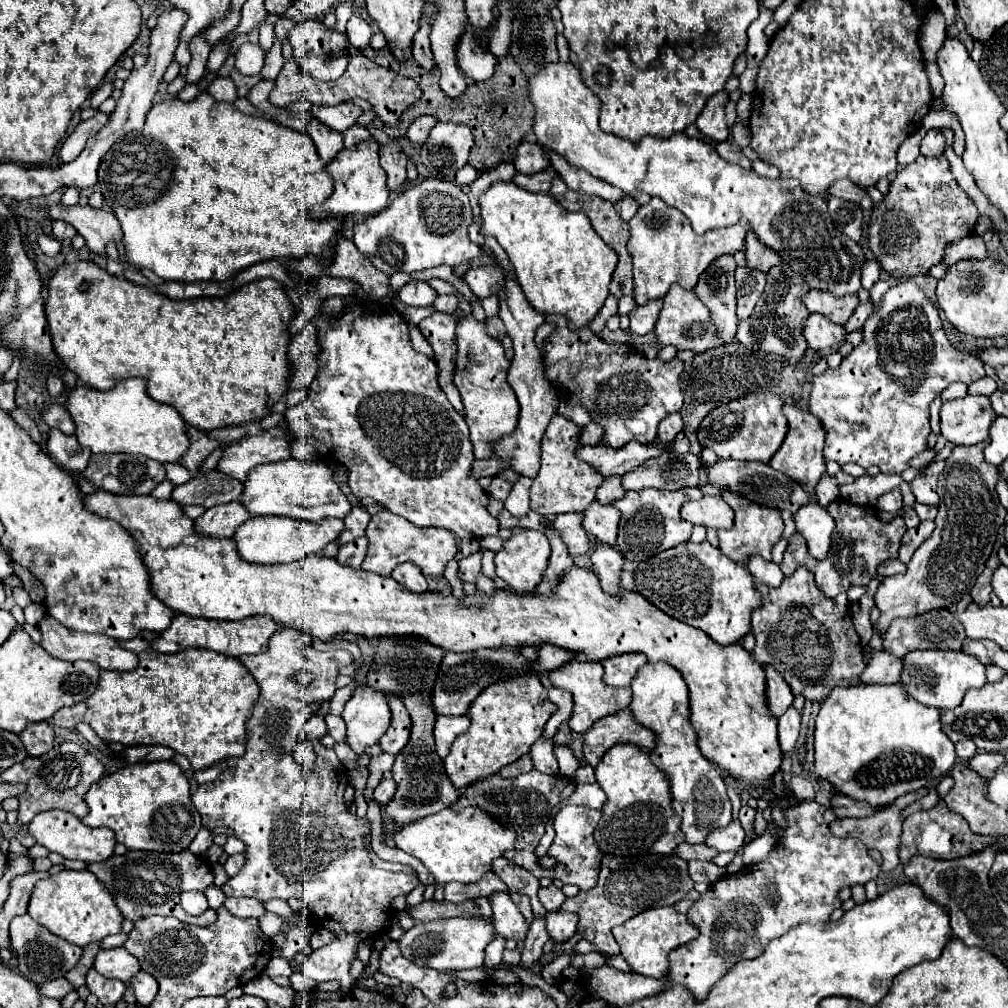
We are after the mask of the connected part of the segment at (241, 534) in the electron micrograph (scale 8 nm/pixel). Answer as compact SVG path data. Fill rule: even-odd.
M259 515L251 517L245 521L233 535L237 541L239 555L245 561L251 563L289 563L295 559L301 559L311 553L321 553L323 547L337 539L339 533L343 531L343 521L339 519L323 519L321 523L311 523L311 521L297 521L289 517L279 517L279 515Z

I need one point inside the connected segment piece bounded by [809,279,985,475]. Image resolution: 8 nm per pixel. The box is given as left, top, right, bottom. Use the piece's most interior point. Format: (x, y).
(874, 407)

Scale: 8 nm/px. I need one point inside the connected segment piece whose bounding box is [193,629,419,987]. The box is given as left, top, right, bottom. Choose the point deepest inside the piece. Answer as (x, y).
(294, 824)

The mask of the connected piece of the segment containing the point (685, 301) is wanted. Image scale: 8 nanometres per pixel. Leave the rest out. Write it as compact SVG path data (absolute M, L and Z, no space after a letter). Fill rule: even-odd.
M673 285L669 293L663 297L663 309L659 313L659 321L655 323L655 335L661 345L675 345L677 349L687 349L695 353L703 353L713 349L719 343L719 333L711 323L711 315L707 307L695 297L693 291L685 291L679 285Z

